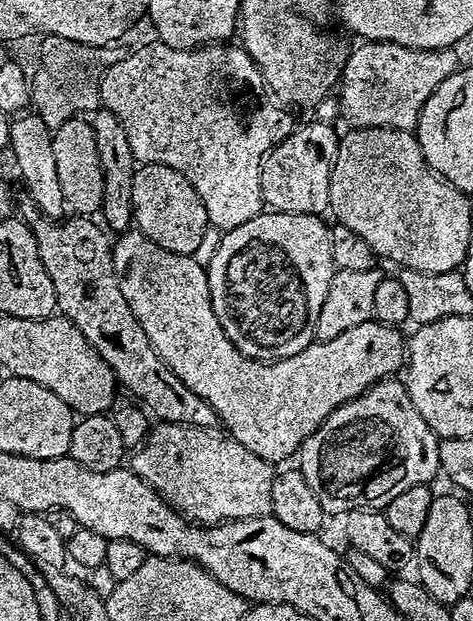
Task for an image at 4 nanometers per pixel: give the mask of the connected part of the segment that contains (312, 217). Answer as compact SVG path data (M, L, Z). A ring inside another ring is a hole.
M273 212L255 213L244 224L240 224L236 228L225 231L221 235L222 238L214 246L214 251L210 254L210 259L206 262L206 294L210 297L210 310L214 313L214 318L218 321L217 329L222 329L221 337L227 343L231 342L233 353L238 354L242 358L252 358L255 362L269 362L275 358L286 357L288 351L295 345L294 341L298 338L298 333L304 330L308 322L308 310L306 314L306 281L314 274L314 261L320 258L320 247L322 244L322 236L324 233L324 225L317 218L317 213L308 214L276 214Z

